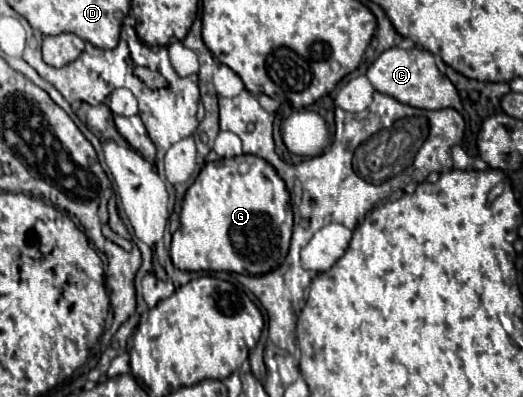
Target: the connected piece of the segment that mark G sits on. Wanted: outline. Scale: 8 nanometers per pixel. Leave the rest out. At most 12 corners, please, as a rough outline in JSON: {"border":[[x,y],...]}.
{"border":[[262,157],[206,163],[169,254],[182,271],[262,275],[292,237]]}

